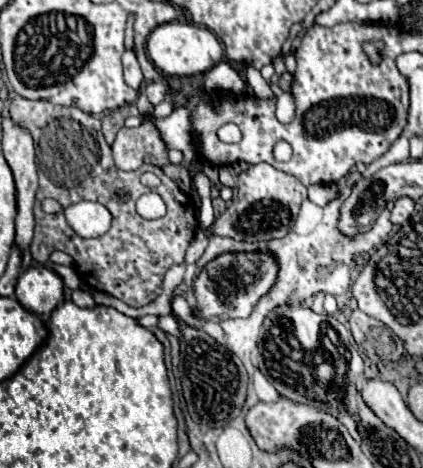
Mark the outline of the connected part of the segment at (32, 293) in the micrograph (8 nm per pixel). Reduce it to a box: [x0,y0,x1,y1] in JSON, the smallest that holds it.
[17,266,63,318]

